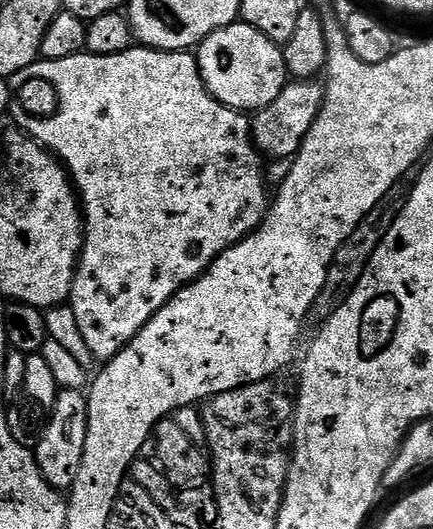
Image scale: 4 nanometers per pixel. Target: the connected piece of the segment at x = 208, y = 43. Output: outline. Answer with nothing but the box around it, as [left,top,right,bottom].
[196,23,288,111]

